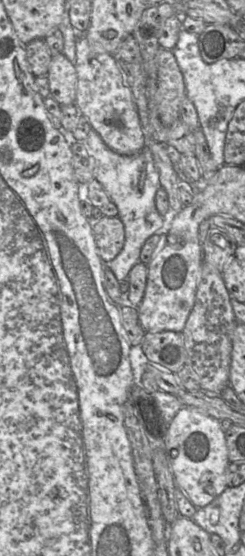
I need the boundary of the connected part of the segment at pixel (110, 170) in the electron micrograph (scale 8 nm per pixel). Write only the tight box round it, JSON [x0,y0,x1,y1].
[81,129,163,283]

